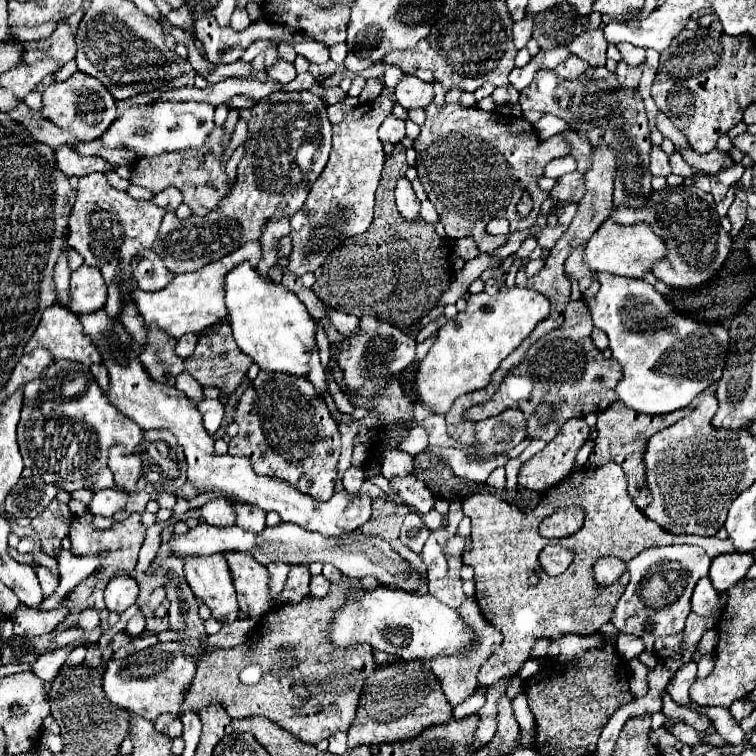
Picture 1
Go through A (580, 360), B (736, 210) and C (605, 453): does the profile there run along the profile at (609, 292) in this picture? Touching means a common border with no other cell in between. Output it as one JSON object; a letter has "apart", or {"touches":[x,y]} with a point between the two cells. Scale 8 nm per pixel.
{"A":{"touches":[619,379]},"B":"apart","C":{"touches":[649,414]}}

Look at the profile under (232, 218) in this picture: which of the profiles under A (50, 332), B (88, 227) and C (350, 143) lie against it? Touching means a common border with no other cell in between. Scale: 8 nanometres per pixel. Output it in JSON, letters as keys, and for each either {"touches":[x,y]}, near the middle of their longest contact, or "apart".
{"A":"apart","B":{"touches":[158,229]},"C":{"touches":[319,175]}}

